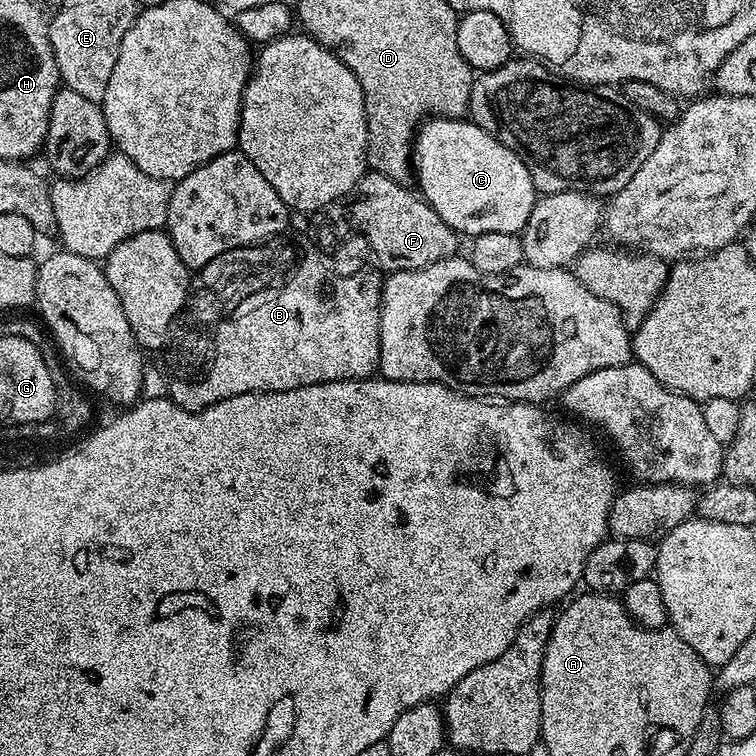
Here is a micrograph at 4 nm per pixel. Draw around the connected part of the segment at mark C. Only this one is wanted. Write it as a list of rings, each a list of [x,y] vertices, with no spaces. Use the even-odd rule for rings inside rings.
[[[429,118],[419,125],[414,141],[414,176],[418,184],[420,180],[419,195],[428,201],[438,218],[442,218],[442,222],[446,222],[446,226],[450,226],[456,233],[468,238],[491,232],[523,232],[530,218],[530,210],[534,210],[538,199],[530,170],[526,170],[522,158],[511,148],[495,140],[489,132],[464,118]]]

